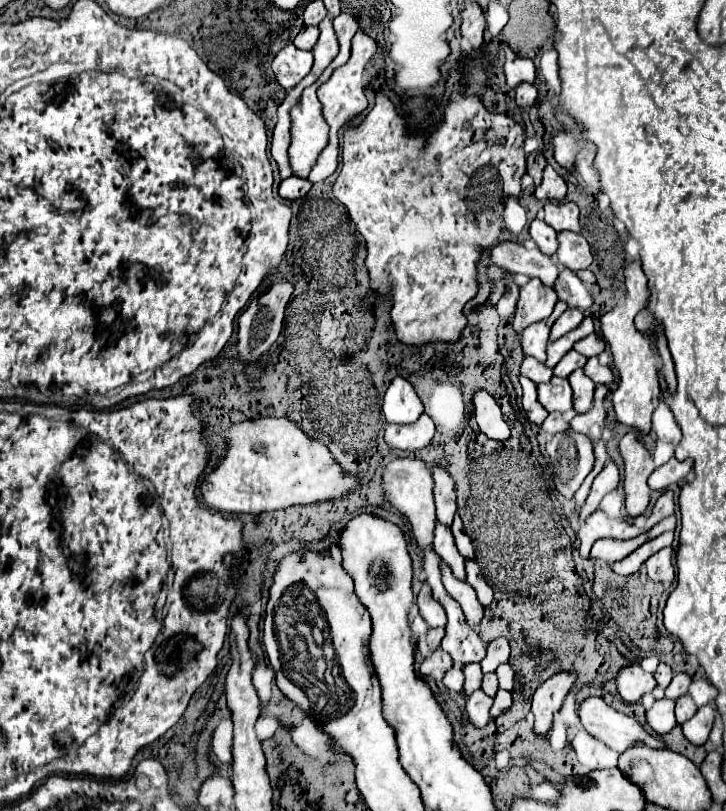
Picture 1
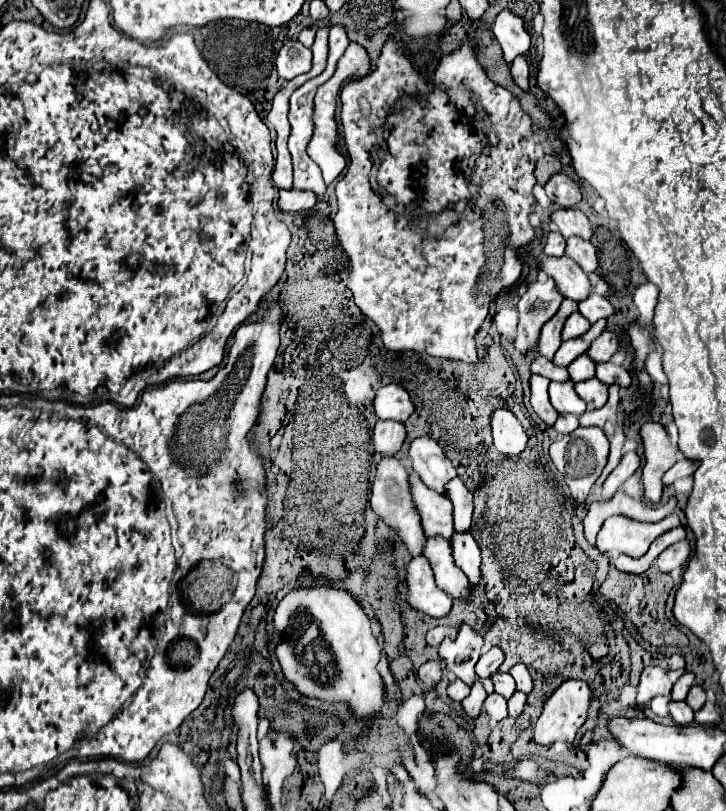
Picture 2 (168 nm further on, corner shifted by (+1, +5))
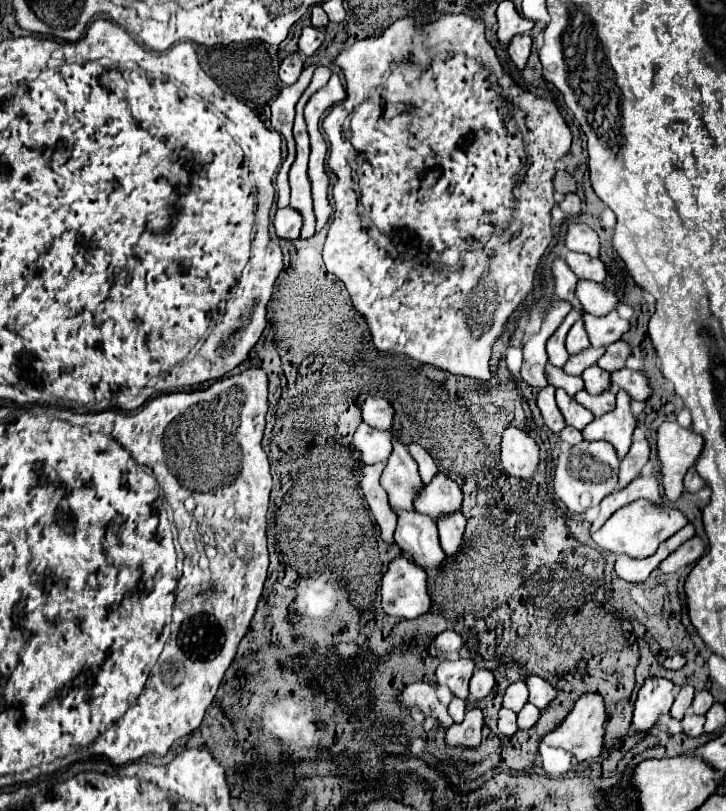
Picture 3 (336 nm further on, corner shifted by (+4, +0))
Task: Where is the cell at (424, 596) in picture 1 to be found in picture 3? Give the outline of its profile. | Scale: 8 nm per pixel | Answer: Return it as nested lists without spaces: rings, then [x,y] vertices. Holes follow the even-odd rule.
[[[397,556],[383,574],[381,608],[399,618],[417,618],[431,608],[427,594],[427,574],[413,560]]]

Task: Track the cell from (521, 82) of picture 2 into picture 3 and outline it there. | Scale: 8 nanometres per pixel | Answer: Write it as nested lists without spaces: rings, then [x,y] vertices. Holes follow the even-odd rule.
[[[521,34],[517,38],[513,38],[513,42],[509,42],[509,56],[513,60],[513,64],[523,70],[527,64],[527,58],[531,54],[531,46],[533,46],[533,38],[531,34]]]

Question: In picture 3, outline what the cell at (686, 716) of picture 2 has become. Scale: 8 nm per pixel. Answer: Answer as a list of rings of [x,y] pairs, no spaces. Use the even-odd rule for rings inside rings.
[[[687,714],[681,720],[681,726],[683,726],[687,736],[701,736],[703,734],[703,724],[705,724],[705,716],[697,716],[697,714]]]

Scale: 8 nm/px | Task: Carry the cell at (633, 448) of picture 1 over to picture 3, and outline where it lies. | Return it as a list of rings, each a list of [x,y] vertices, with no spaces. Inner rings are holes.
[[[663,422],[657,430],[659,462],[663,476],[663,490],[669,500],[683,494],[683,478],[697,462],[703,448],[703,438],[691,428],[681,428],[677,422]]]

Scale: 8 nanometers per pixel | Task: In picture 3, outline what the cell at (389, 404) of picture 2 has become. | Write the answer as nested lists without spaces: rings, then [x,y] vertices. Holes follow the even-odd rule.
[[[367,398],[361,406],[363,422],[367,422],[373,428],[389,430],[393,426],[393,408],[383,398]]]

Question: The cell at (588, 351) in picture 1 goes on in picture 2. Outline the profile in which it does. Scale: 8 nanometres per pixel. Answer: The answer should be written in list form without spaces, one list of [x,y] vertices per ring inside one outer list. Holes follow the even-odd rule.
[[[604,331],[600,337],[596,337],[596,341],[592,341],[592,345],[588,347],[588,357],[592,361],[608,361],[618,349],[618,337],[610,331]]]

